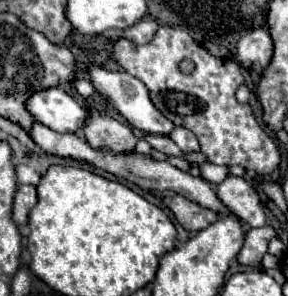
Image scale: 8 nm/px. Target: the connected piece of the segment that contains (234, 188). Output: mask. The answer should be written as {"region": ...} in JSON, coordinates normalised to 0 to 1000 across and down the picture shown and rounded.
{"region":[[[792,598],[750,632],[757,672],[868,767],[917,767],[924,733],[903,693],[903,659],[882,625],[840,598]]]}

